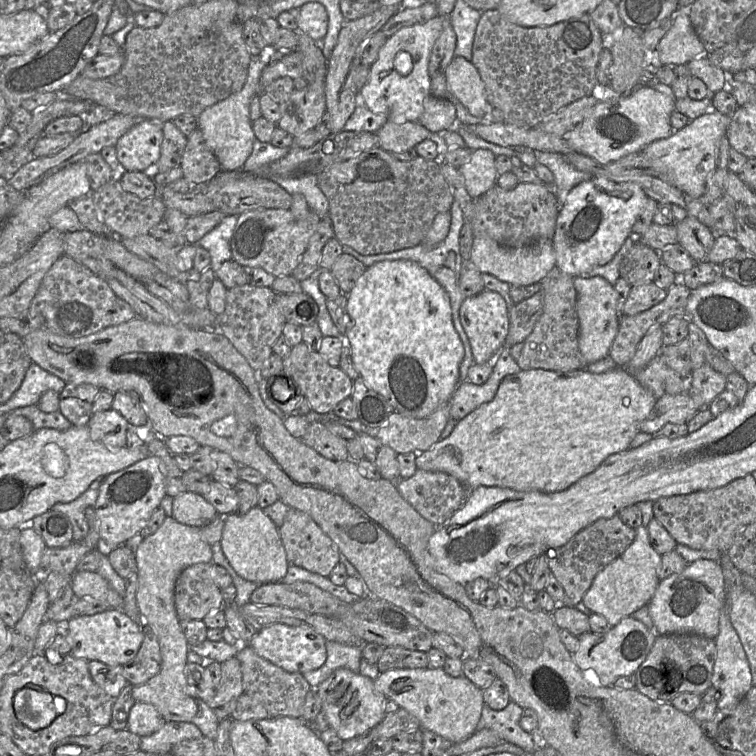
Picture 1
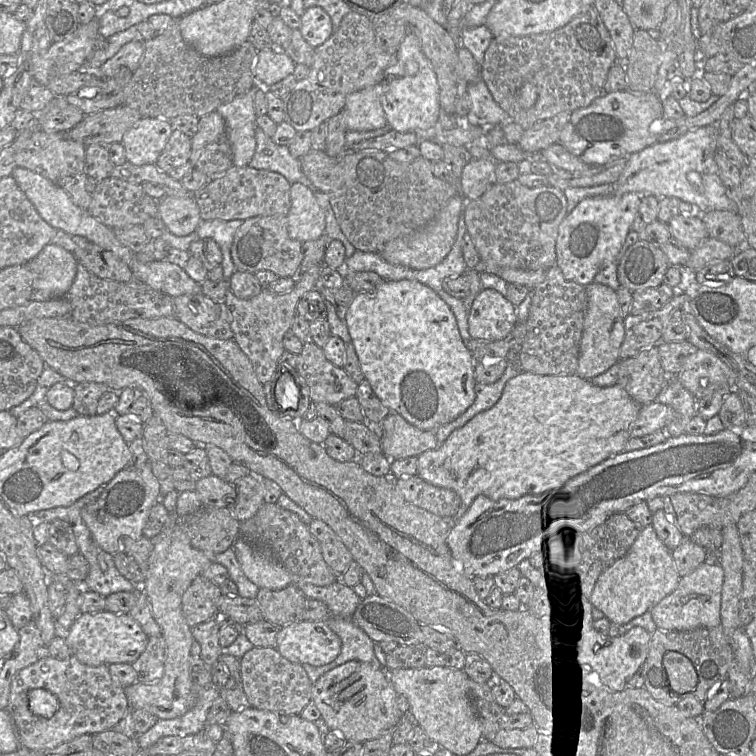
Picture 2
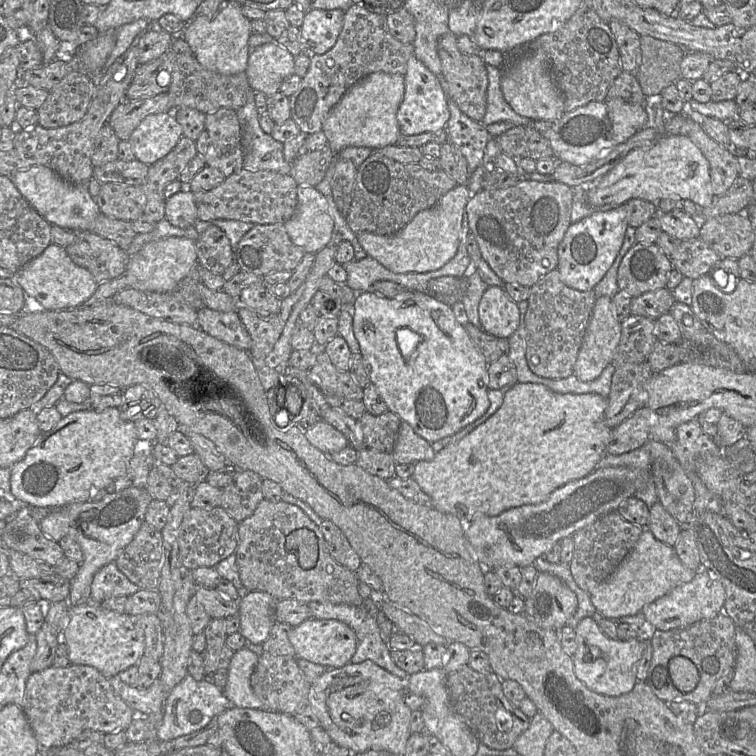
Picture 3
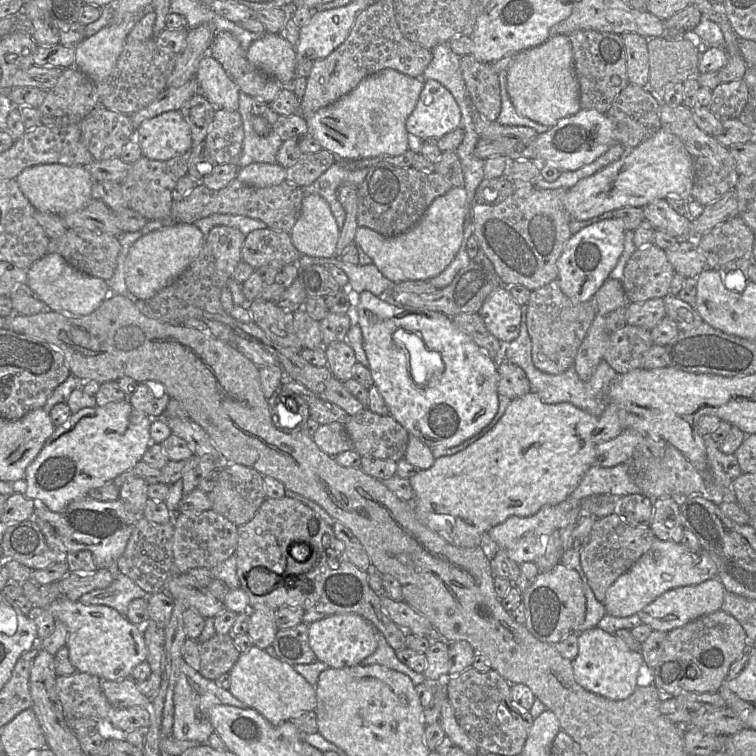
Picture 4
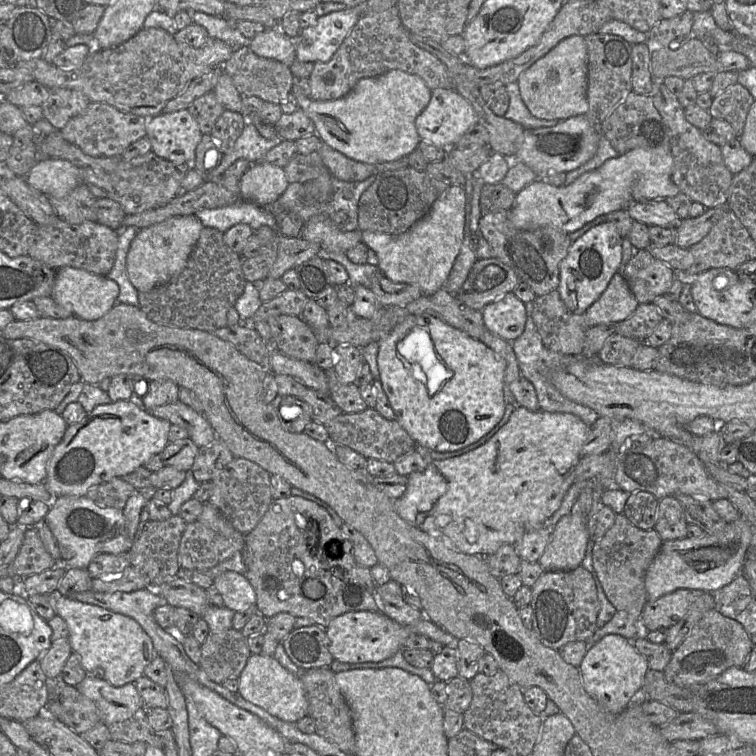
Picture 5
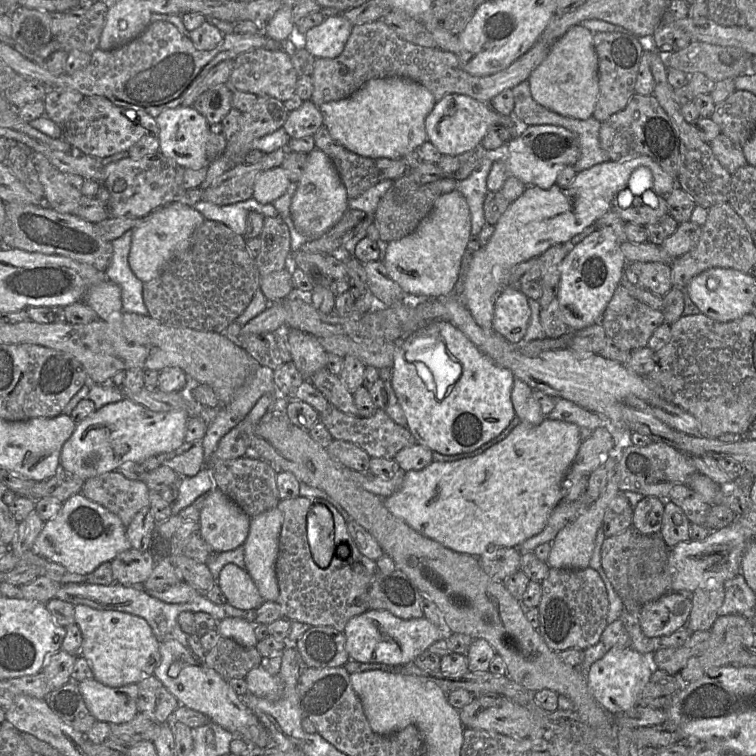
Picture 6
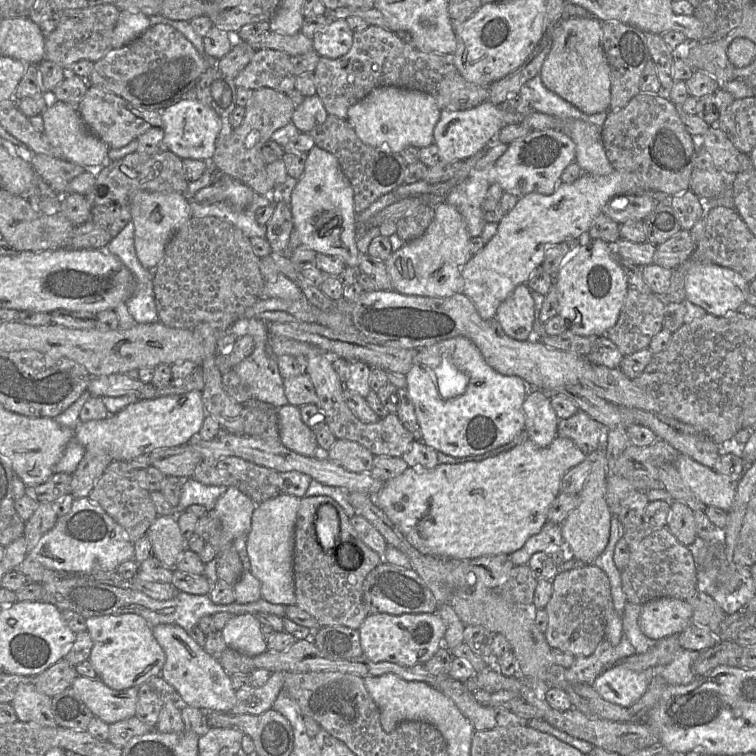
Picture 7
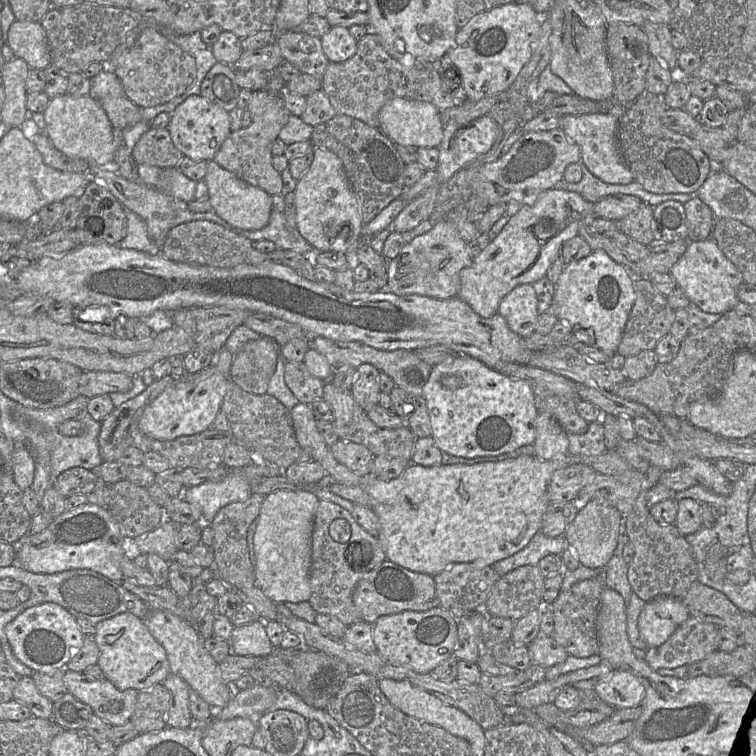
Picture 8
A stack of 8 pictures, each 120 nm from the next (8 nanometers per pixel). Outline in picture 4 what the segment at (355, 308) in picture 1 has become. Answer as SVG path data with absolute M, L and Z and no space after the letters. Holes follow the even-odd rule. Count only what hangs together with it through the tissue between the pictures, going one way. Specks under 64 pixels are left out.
M362 291L361 293L359 293L359 303L357 306L357 311L358 311L358 325L361 329L362 337L363 337L363 347L365 349L365 352L369 361L369 369L374 381L374 385L378 388L380 394L385 400L385 403L387 404L390 415L397 422L399 422L409 432L409 434L413 434L429 447L451 448L451 447L461 444L462 442L472 437L473 435L478 433L480 430L482 430L484 427L490 424L490 422L495 417L499 408L499 393L498 393L499 374L497 371L497 362L487 352L485 352L482 348L480 348L468 334L466 334L463 330L459 329L453 323L450 317L438 311L431 311L427 309L404 308L402 306L398 306L392 303L392 300L386 297L376 296L369 291ZM398 329L403 329L408 332L416 333L422 338L425 345L430 350L435 350L439 352L444 363L443 371L440 374L432 374L429 377L427 383L426 383L426 380L421 380L423 381L422 384L416 383L414 378L409 372L408 356L402 349L402 343L401 341L399 341L399 339L397 339L397 341L394 339L393 334Z

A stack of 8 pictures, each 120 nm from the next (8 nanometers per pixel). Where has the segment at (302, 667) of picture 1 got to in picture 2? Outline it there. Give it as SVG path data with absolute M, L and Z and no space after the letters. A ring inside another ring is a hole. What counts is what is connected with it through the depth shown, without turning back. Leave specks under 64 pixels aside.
M303 620L281 627L275 648L292 663L322 666L339 655L341 639L326 622Z

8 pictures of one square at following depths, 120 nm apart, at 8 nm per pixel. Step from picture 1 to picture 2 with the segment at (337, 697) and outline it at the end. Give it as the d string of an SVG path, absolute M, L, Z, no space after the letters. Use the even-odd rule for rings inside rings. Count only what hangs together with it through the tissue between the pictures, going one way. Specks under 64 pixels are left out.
M348 661L323 674L312 684L312 700L320 711L329 729L340 734L346 741L364 743L375 739L385 730L396 726L403 713L397 708L395 698L397 692L393 688L389 675L382 669L374 669L371 665Z

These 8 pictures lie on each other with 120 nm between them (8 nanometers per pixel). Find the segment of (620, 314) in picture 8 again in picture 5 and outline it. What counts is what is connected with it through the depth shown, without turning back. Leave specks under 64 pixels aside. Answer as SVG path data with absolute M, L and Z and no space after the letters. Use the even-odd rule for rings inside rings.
M603 222L576 239L560 262L558 292L566 308L573 314L584 314L601 296L611 278L619 271L622 259L622 240L616 226Z

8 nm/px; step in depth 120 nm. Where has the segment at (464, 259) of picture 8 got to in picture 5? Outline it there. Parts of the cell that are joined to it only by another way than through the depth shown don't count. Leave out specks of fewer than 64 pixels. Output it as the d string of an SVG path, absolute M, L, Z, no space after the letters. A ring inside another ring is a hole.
M449 186L429 212L408 231L399 235L362 231L362 243L378 257L378 268L395 283L418 287L424 295L443 288L464 239L466 193L461 186Z

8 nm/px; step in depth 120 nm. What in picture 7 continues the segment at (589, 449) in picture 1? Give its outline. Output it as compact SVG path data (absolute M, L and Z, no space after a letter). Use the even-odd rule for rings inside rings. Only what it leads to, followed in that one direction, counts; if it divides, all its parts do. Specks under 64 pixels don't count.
M557 436L549 446L539 447L529 438L523 443L503 452L497 456L479 462L465 462L461 464L438 464L433 469L421 469L408 467L401 475L384 483L378 494L370 494L377 497L377 506L383 510L386 516L401 530L409 543L422 554L439 556L452 559L475 559L483 556L495 556L499 554L510 555L519 550L533 535L539 533L548 521L548 510L552 502L560 493L560 483L564 474L581 463L586 455L569 438Z

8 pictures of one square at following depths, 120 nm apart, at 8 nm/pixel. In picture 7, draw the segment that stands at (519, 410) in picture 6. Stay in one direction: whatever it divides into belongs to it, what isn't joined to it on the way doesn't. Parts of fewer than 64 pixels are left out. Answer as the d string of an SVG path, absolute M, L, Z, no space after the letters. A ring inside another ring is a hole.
M531 387L524 402L525 431L529 439L539 447L547 447L558 436L559 418L550 399L540 389Z

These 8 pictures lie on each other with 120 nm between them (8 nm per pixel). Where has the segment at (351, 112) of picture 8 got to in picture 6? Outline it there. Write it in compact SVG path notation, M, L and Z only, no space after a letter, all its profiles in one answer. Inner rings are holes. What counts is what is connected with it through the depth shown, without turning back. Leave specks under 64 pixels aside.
M377 20L354 26L343 52L338 57L333 59L317 58L315 60L312 73L313 93L309 100L313 101L319 107L323 103L338 101L351 96L371 79L396 76L409 78L424 85L434 95L436 101L441 100L447 94L461 94L470 96L481 102L489 103L493 97L503 90L512 89L519 83L527 80L531 72L545 59L551 46L540 40L541 36L526 53L506 69L488 76L474 76L461 68L459 57L456 53L444 51L438 47L428 48L410 43L400 38L383 21Z

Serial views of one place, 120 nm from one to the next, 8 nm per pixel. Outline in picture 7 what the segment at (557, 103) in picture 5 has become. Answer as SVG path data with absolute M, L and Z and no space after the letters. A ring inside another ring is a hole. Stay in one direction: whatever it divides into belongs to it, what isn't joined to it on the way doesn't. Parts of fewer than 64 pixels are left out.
M595 16L561 20L539 75L544 86L586 114L609 110L610 67L602 48L602 21Z

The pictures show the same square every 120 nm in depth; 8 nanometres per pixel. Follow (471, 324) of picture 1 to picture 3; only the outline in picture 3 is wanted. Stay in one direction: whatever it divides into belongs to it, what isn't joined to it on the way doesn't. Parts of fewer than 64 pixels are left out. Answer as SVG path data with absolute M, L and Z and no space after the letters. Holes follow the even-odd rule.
M489 286L478 307L482 329L497 338L509 339L519 326L518 303L502 286Z

